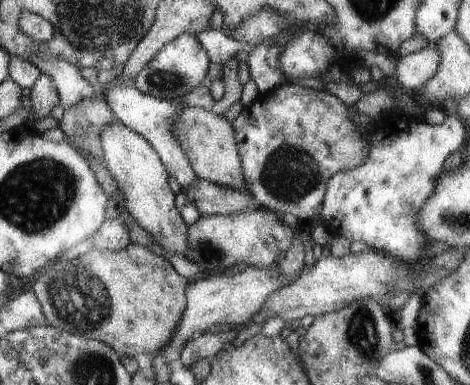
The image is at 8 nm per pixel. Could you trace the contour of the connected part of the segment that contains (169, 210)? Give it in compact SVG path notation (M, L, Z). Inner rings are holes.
M119 121L101 128L100 144L103 162L124 198L125 210L134 221L161 247L162 254L185 256L187 225L174 205L174 194L167 184L167 171L149 143Z

